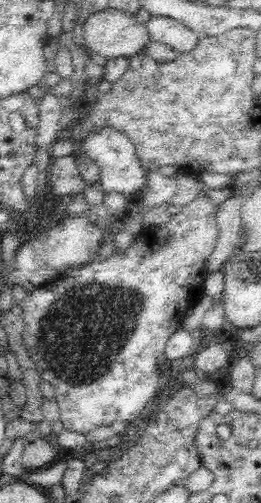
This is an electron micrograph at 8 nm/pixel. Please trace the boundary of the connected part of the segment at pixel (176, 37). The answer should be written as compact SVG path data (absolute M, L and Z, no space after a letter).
M149 16L149 22L145 22L150 40L161 42L170 46L178 54L189 53L199 39L199 35L181 24L174 18L166 16Z

